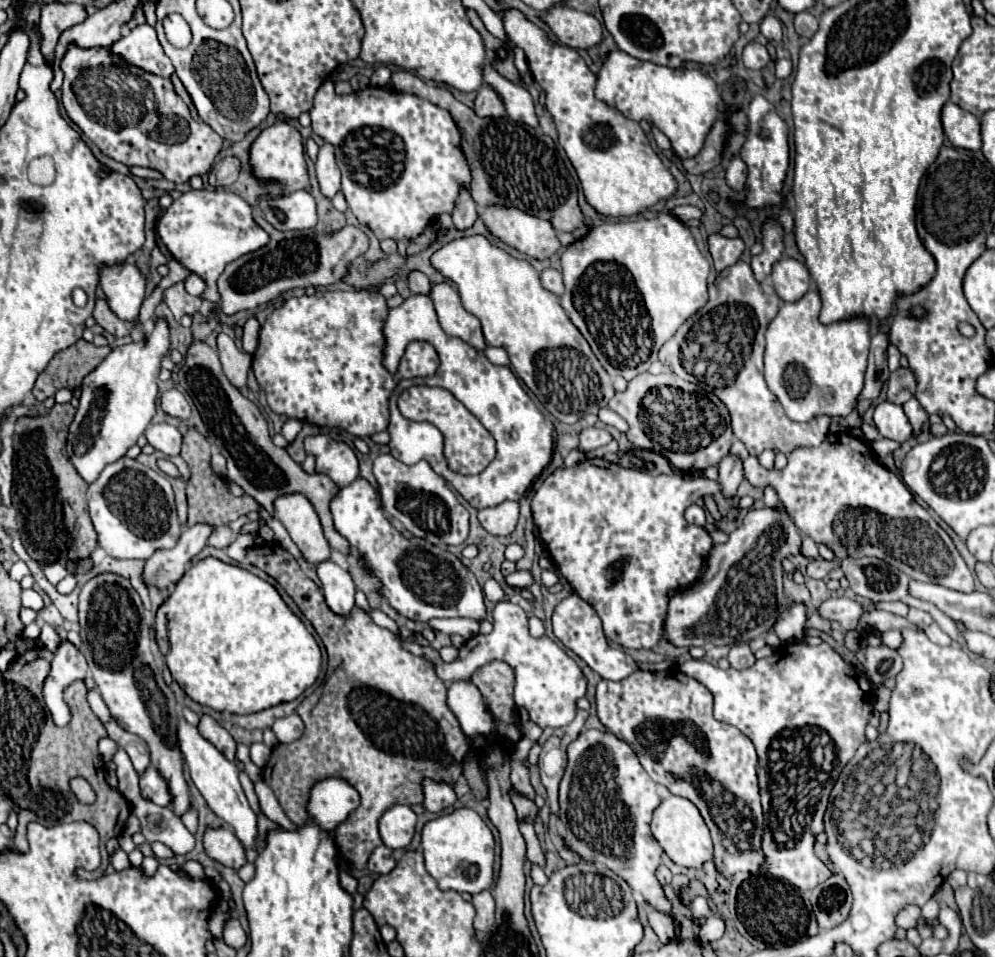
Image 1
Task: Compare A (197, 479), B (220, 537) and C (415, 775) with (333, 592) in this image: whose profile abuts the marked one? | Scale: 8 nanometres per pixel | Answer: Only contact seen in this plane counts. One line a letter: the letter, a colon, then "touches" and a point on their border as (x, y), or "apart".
A: apart
B: apart
C: touches (334, 612)

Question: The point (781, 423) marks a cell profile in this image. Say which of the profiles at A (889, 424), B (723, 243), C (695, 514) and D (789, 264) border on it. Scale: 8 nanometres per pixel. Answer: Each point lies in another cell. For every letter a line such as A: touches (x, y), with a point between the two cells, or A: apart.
A: apart
B: touches (729, 265)
C: apart
D: touches (775, 291)

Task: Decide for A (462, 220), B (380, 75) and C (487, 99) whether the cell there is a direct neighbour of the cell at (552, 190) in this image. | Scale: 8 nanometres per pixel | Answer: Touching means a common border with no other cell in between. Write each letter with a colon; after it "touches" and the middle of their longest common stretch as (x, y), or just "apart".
A: touches (473, 199)
B: touches (390, 75)
C: touches (487, 116)

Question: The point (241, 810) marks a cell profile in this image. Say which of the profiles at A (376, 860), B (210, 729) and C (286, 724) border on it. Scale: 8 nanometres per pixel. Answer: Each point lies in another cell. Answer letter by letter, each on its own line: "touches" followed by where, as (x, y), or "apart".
A: apart
B: touches (214, 746)
C: apart

